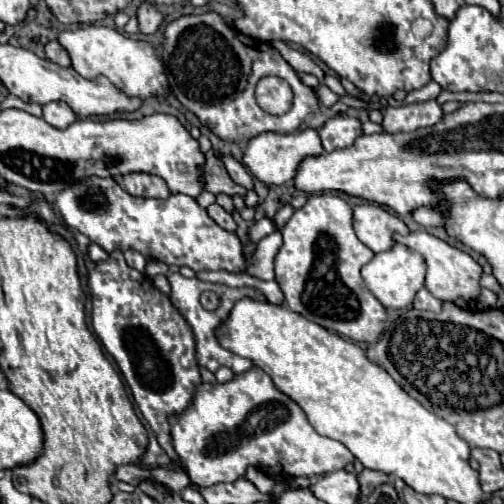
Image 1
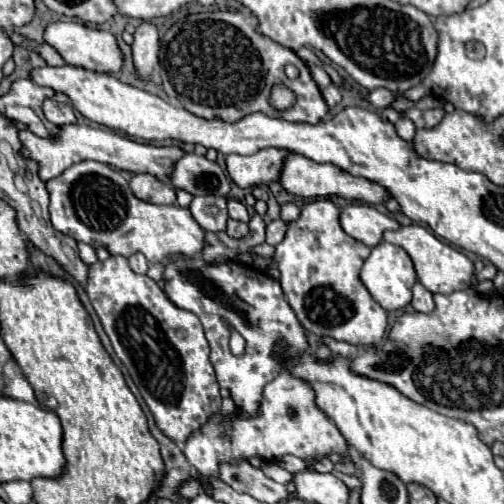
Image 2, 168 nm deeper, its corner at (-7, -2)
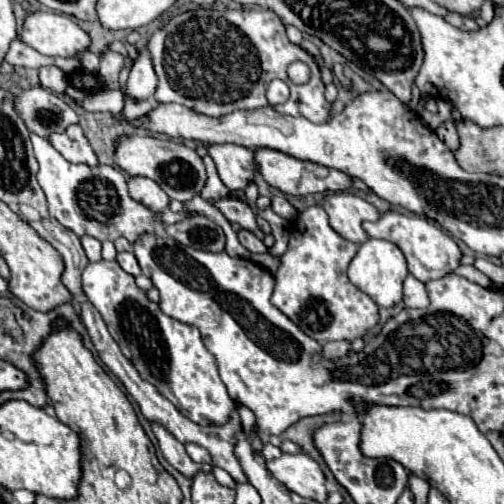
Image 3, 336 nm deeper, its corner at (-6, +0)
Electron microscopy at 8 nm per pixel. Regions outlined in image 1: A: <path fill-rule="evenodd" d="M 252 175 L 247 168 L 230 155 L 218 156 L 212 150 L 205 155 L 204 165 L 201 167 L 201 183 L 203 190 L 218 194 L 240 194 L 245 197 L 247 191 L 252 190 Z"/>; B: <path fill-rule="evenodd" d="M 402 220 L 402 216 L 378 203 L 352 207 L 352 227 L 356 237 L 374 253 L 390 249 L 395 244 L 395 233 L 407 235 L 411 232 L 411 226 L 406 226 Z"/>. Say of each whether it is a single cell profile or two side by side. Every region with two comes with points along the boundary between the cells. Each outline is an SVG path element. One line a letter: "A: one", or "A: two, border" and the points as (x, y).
A: two, border (221, 157), (220, 159), (227, 174), (247, 190)
B: one

